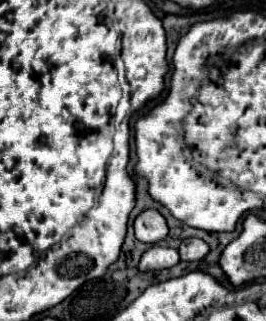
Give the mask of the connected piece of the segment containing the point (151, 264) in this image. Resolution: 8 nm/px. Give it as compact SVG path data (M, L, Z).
M153 246L149 248L139 262L139 270L147 272L147 270L161 270L161 268L171 268L179 262L179 254L173 248L165 248L165 246Z

